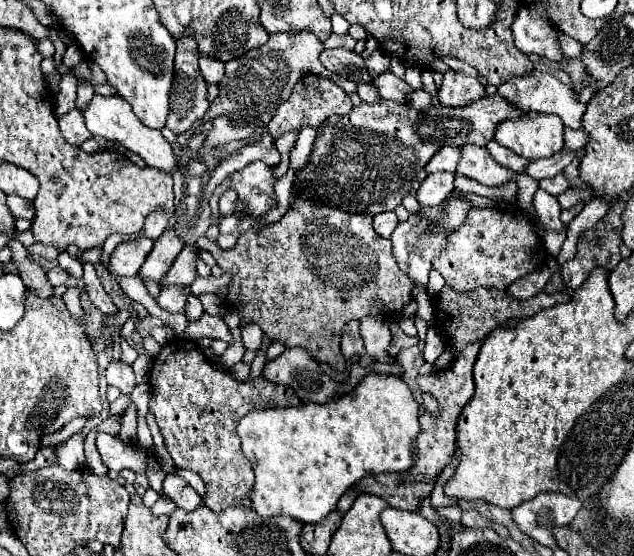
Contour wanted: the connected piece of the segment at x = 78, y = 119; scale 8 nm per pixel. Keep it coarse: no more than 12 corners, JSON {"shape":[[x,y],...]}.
{"shape":[[70,110],[58,118],[68,144],[80,146],[92,134],[84,126],[80,110]]}

